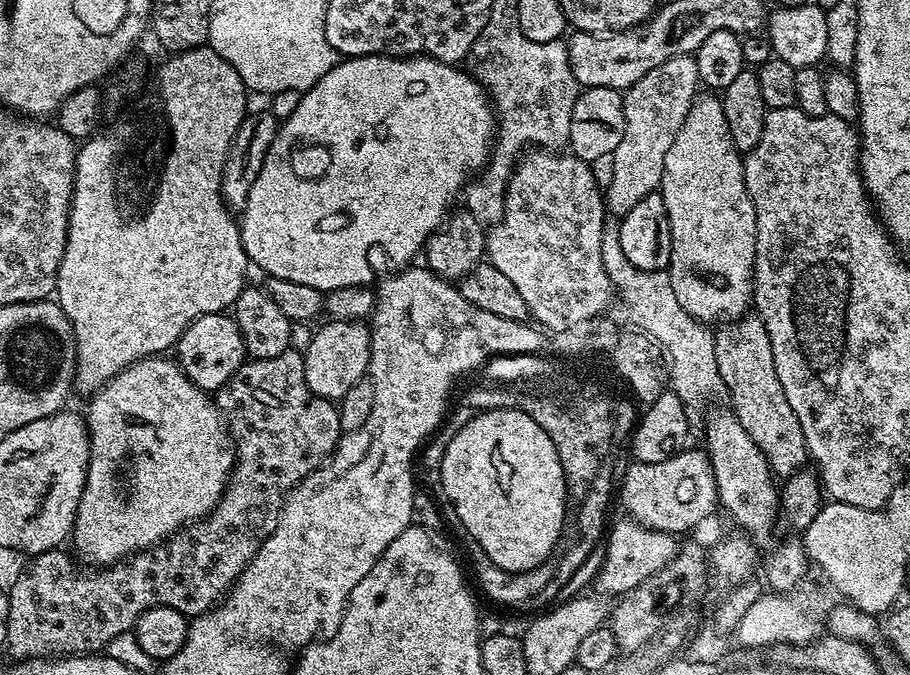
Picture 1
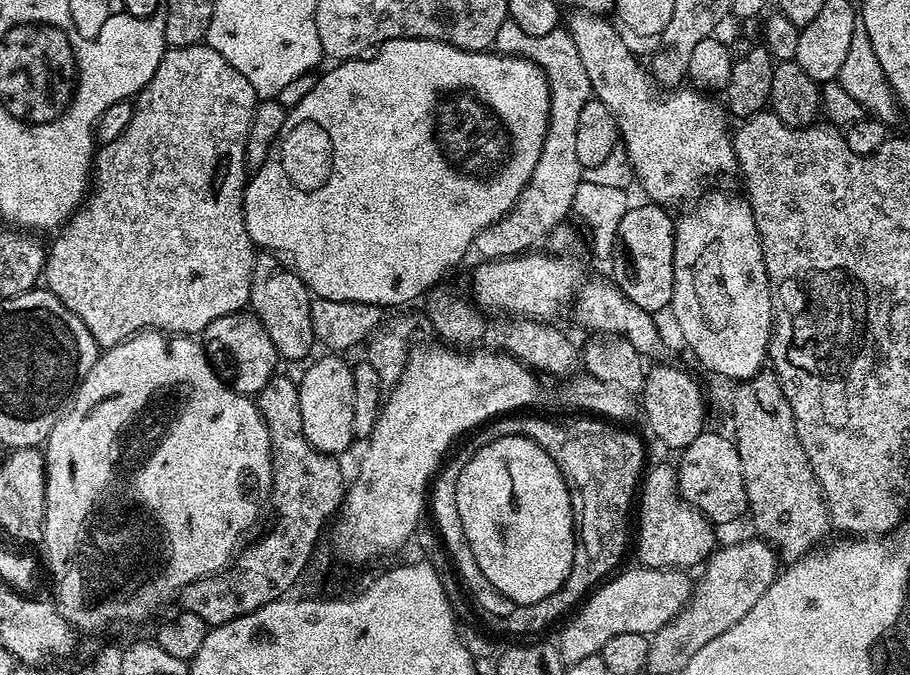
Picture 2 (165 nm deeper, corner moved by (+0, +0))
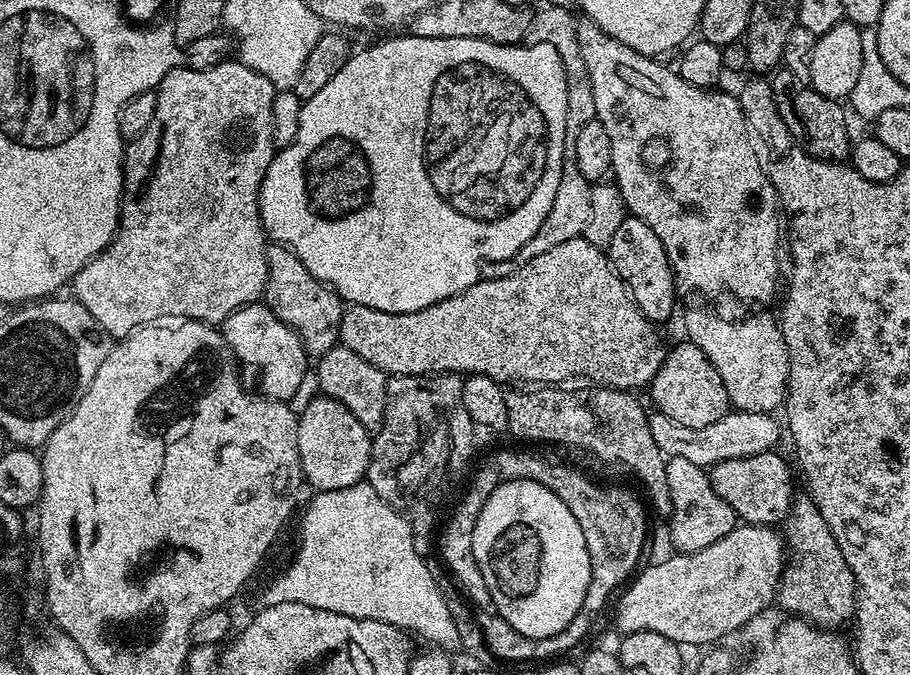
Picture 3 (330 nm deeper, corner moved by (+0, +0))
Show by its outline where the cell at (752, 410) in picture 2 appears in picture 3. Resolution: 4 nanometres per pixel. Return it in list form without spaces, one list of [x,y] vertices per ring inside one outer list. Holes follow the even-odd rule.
[[[810,498],[797,499],[792,505],[791,512],[788,513],[782,524],[782,535],[786,541],[786,548],[789,553],[792,552],[796,557],[787,561],[784,574],[780,578],[778,589],[778,604],[788,611],[793,617],[807,620],[809,624],[823,628],[825,630],[839,629],[839,624],[844,624],[853,619],[854,613],[858,607],[858,589],[856,579],[846,566],[846,558],[842,558],[842,550],[838,550],[838,542],[826,526],[826,518],[818,510],[818,506]]]

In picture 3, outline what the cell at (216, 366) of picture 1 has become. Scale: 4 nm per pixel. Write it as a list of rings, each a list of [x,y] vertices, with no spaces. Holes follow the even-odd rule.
[[[257,302],[234,310],[222,322],[224,340],[233,357],[260,379],[259,395],[270,400],[291,401],[292,395],[304,384],[304,375],[310,372],[310,357],[302,342],[282,318],[275,316],[267,304]]]

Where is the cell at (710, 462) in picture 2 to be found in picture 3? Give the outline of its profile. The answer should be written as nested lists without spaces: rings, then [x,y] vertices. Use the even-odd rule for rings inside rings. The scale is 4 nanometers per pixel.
[[[771,450],[752,457],[730,458],[710,468],[712,485],[718,498],[725,500],[743,523],[776,526],[791,512],[794,503],[792,472],[778,453]]]

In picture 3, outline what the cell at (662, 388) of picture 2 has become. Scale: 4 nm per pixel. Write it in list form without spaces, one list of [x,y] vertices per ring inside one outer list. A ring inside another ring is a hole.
[[[691,342],[676,344],[664,353],[664,361],[654,374],[650,385],[655,411],[672,418],[682,426],[702,427],[716,422],[730,411],[726,386],[722,386],[722,378],[714,366],[710,366],[710,358],[698,350]]]

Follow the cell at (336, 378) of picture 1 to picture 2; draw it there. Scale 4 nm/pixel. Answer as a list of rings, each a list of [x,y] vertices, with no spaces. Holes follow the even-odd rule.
[[[324,354],[317,364],[309,363],[304,377],[299,377],[298,387],[300,390],[300,409],[302,410],[302,430],[304,436],[319,452],[325,452],[328,456],[339,457],[340,452],[347,450],[354,444],[352,431],[354,430],[354,380],[352,378],[353,365],[344,361],[345,357],[340,354]]]

